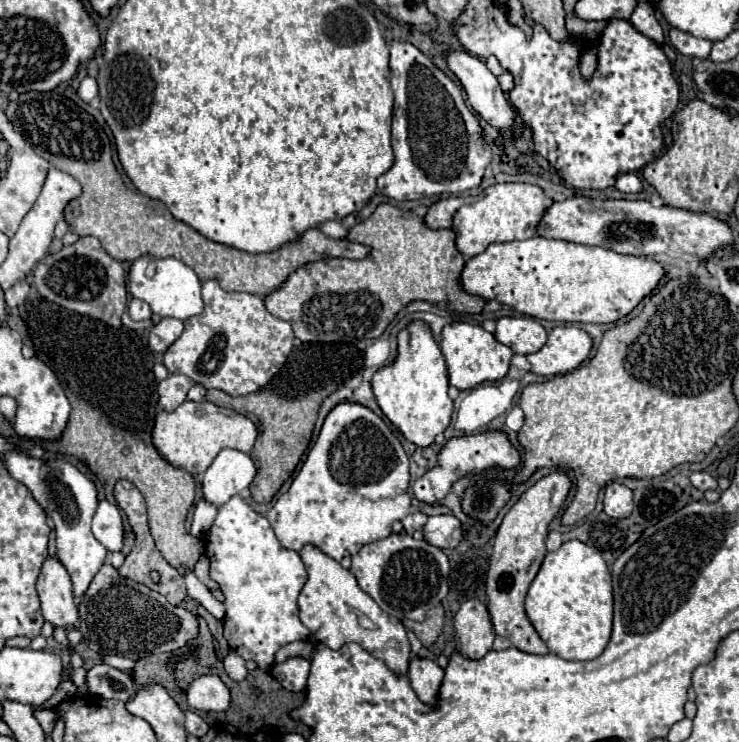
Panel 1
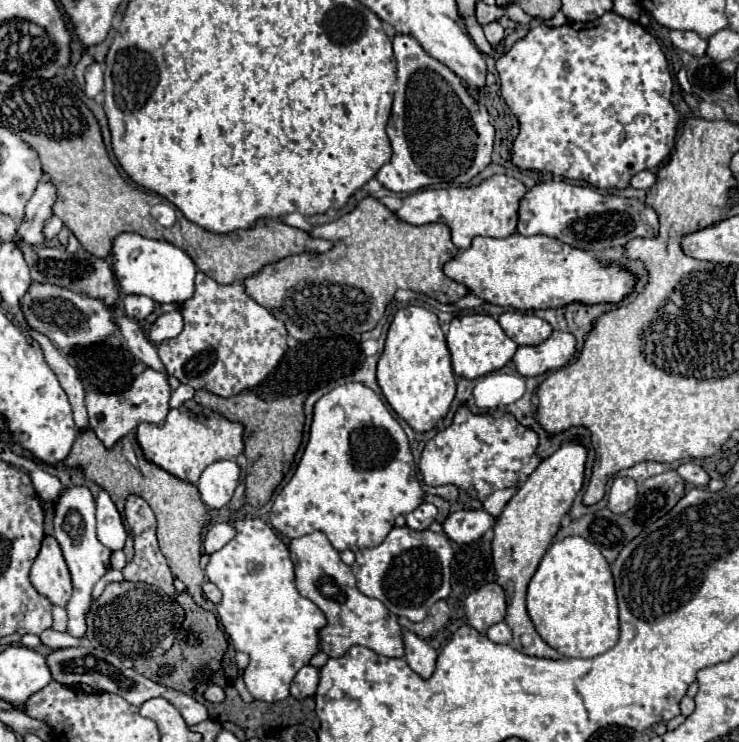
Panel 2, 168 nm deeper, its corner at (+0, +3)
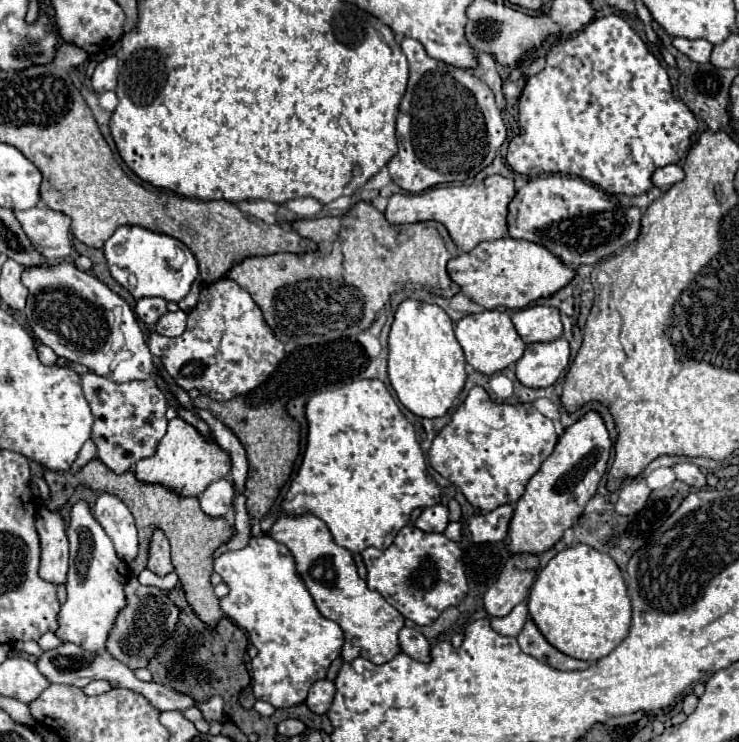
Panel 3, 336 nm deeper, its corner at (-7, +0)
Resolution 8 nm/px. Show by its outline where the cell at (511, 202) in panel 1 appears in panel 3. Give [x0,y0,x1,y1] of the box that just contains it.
[385,175,515,251]

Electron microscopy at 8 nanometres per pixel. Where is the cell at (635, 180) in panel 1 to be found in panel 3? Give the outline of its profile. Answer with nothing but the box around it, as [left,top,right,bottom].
[653,165,685,187]

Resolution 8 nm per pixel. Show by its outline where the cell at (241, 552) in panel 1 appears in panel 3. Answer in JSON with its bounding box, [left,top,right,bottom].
[215,535,343,709]

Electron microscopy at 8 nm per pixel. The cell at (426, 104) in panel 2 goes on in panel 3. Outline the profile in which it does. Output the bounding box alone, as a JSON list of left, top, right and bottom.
[387,37,507,193]

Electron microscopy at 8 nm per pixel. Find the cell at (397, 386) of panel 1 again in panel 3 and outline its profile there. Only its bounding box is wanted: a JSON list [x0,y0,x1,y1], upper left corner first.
[389,299,467,417]

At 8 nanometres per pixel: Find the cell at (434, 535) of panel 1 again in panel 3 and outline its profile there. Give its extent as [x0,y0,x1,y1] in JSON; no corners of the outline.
[469,505,513,543]

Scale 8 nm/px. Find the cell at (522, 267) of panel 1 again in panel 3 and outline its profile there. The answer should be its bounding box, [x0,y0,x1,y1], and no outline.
[447,237,575,309]

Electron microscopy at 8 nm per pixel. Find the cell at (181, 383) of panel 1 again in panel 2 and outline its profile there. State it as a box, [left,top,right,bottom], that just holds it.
[86,368,172,448]

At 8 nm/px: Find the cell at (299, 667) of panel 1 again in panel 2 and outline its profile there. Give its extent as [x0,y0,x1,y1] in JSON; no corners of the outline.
[290,666,318,700]

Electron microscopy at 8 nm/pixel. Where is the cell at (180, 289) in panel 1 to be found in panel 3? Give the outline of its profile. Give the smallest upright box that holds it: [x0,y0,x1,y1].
[103,225,199,303]

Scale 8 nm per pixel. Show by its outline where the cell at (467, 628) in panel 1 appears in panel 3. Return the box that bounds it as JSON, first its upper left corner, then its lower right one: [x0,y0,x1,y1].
[483,553,539,617]

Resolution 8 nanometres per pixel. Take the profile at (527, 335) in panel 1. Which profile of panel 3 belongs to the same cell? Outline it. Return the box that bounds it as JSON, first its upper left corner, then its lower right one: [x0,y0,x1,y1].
[513,305,563,343]

